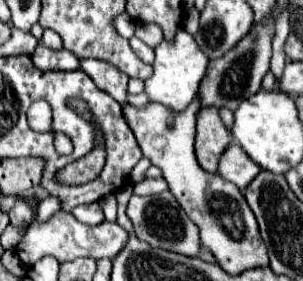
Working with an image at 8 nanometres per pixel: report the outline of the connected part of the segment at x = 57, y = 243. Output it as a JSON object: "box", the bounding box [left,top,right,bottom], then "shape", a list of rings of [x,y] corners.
{"box":[16,211,128,265],"shape":[[[58,211],[54,213],[48,221],[38,221],[36,217],[30,221],[26,235],[22,237],[22,243],[16,249],[18,259],[22,261],[22,265],[34,265],[38,259],[42,259],[44,255],[52,255],[58,259],[58,263],[64,261],[72,261],[78,257],[116,257],[118,251],[126,245],[128,233],[118,225],[118,223],[110,223],[110,221],[102,221],[100,225],[82,225],[72,213],[66,211]]]}

